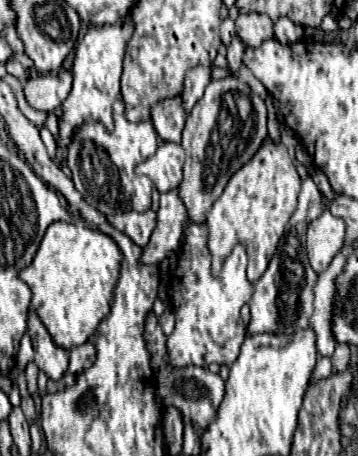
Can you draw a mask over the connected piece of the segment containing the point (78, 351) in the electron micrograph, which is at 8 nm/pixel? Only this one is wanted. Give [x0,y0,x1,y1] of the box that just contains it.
[68,343,96,375]

